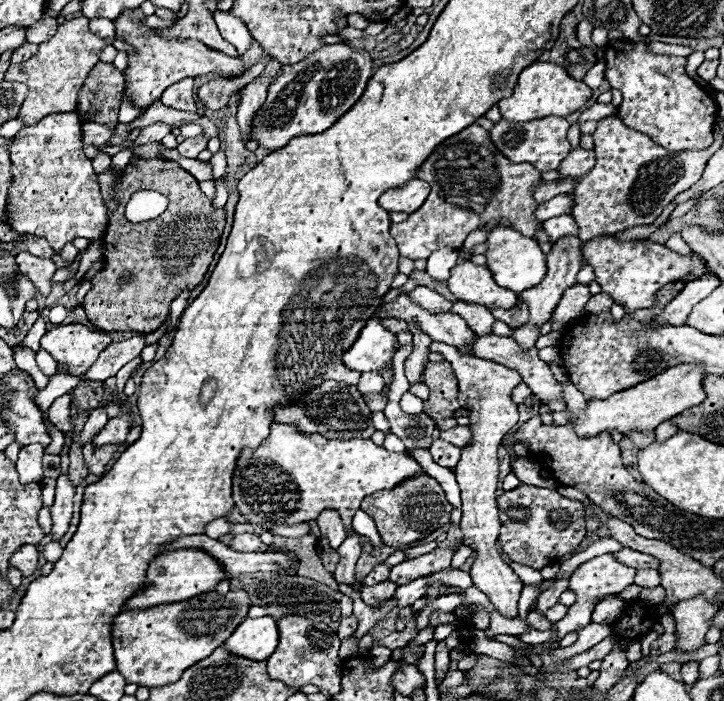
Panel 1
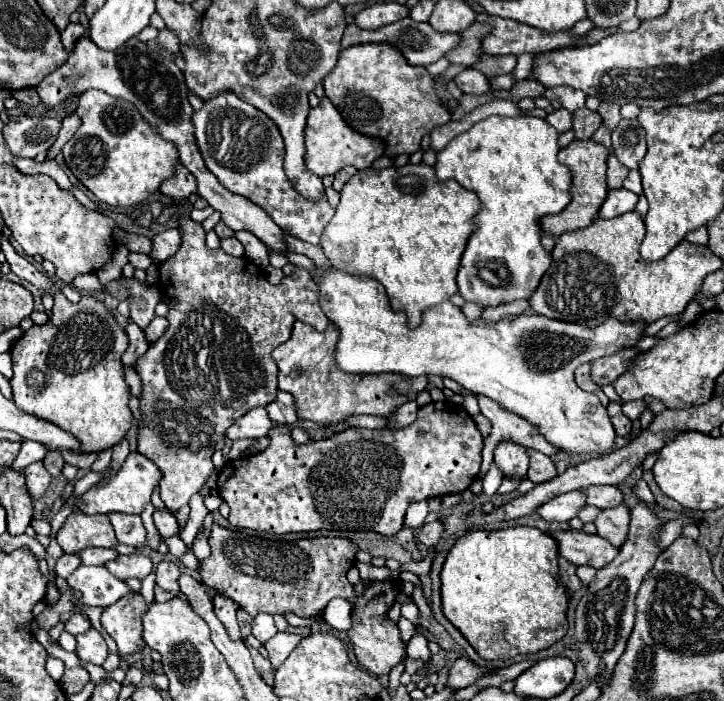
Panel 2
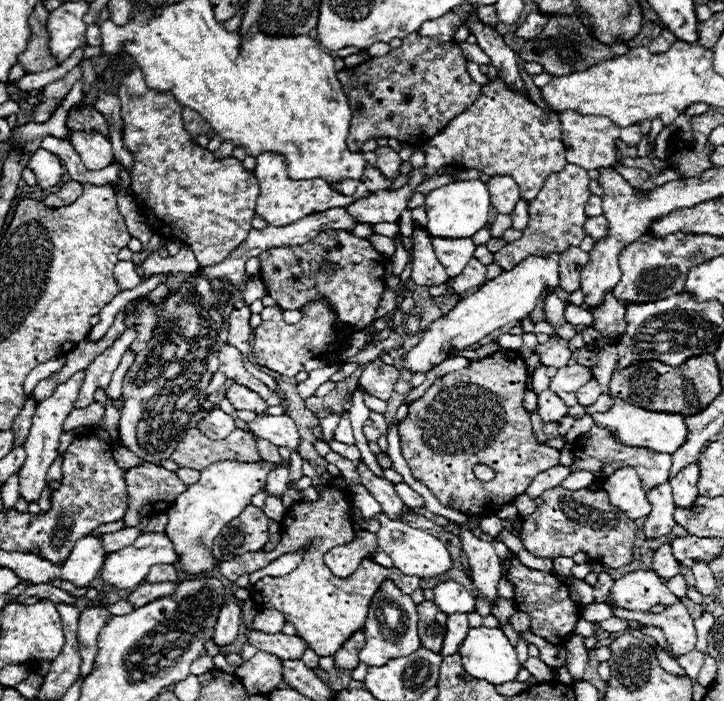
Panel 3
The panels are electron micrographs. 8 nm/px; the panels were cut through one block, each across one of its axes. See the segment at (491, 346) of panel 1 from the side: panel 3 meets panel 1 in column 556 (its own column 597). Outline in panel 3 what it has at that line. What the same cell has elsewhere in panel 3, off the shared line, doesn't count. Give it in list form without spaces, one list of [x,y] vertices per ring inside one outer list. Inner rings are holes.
[[[592,378],[586,386],[578,388],[578,392],[576,392],[576,400],[578,400],[578,404],[582,404],[582,406],[594,404],[594,402],[598,400],[598,396],[600,396],[600,386],[598,386],[598,382],[596,382],[594,378]]]

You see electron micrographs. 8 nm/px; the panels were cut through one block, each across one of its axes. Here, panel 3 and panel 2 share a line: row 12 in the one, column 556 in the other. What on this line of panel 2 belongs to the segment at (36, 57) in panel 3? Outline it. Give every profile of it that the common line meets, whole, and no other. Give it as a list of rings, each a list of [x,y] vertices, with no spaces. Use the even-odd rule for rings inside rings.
[[[478,14],[478,20],[490,22],[494,26],[494,30],[484,38],[482,50],[484,54],[540,54],[540,52],[548,52],[548,50],[558,50],[558,48],[566,48],[566,46],[580,46],[580,44],[594,44],[598,40],[602,40],[608,34],[618,32],[618,28],[592,28],[588,34],[574,38],[572,32],[540,32],[538,28],[528,28],[528,24],[524,26],[522,23],[517,23],[514,20],[492,20],[492,16],[488,14]]]

